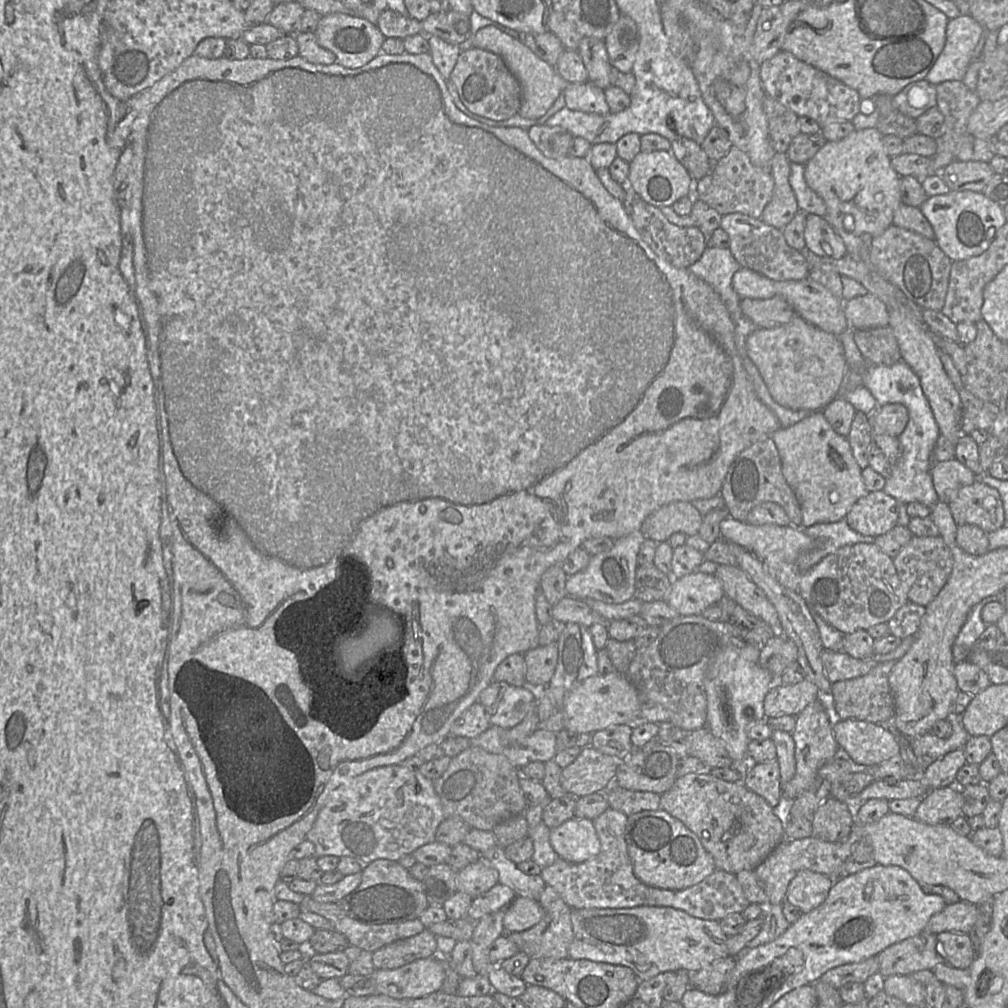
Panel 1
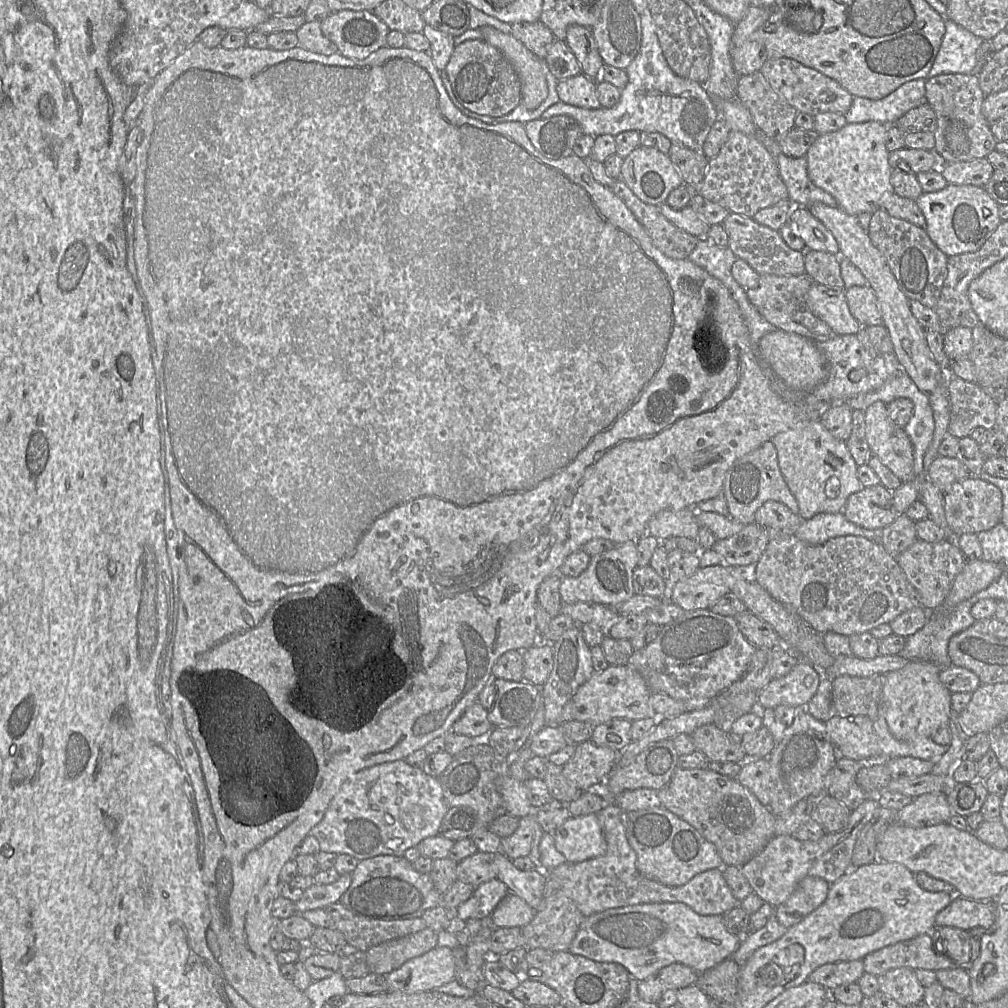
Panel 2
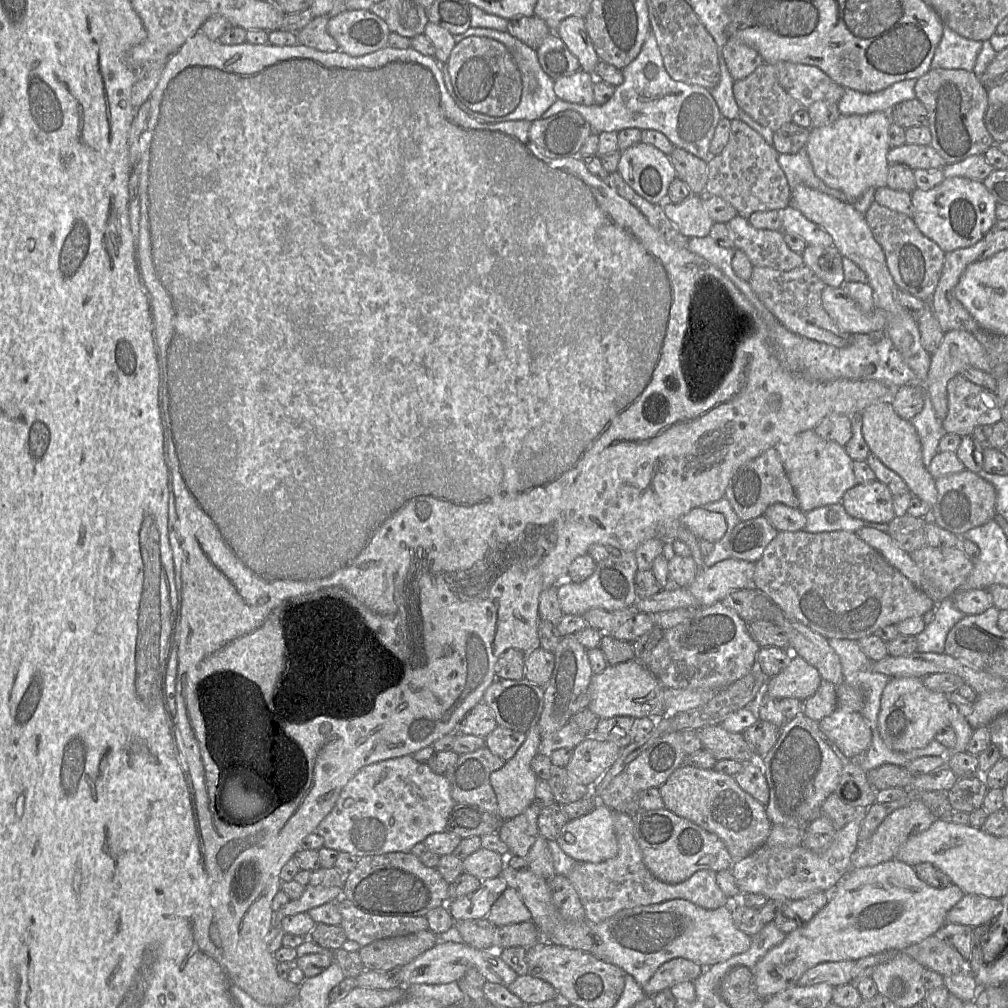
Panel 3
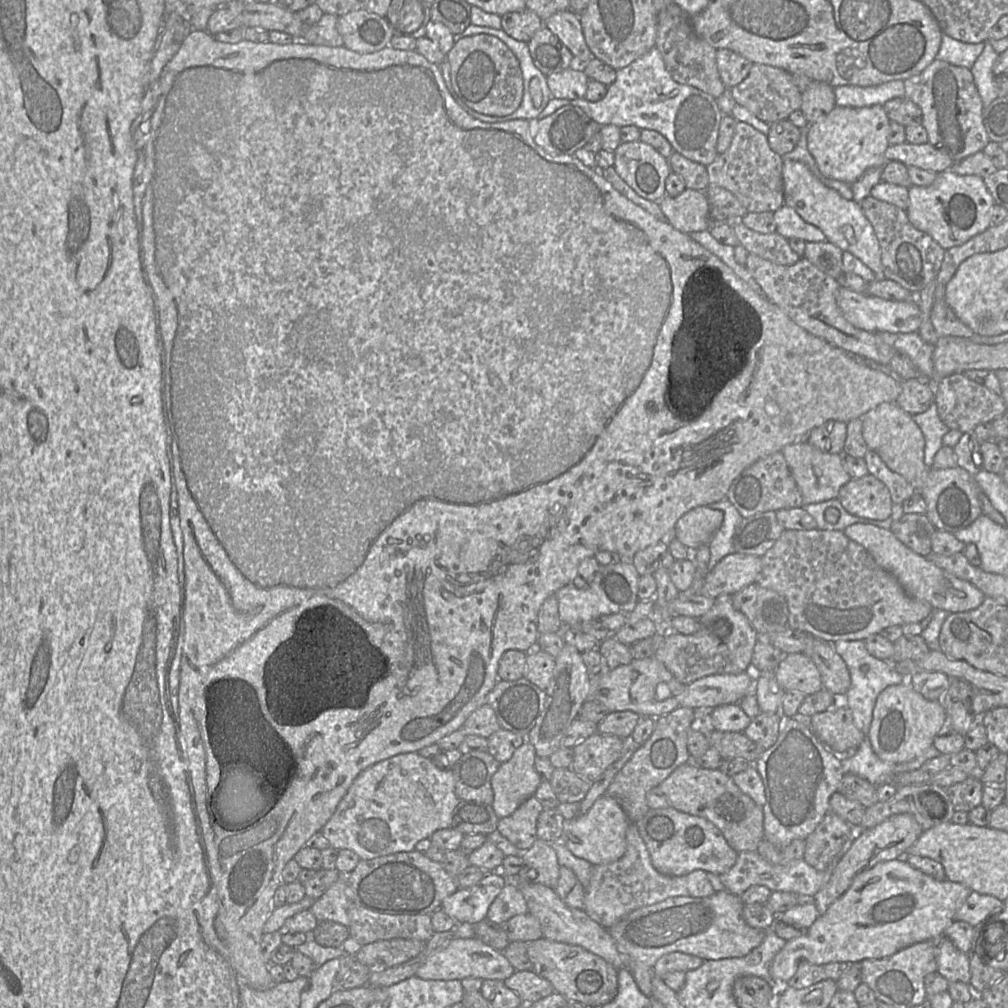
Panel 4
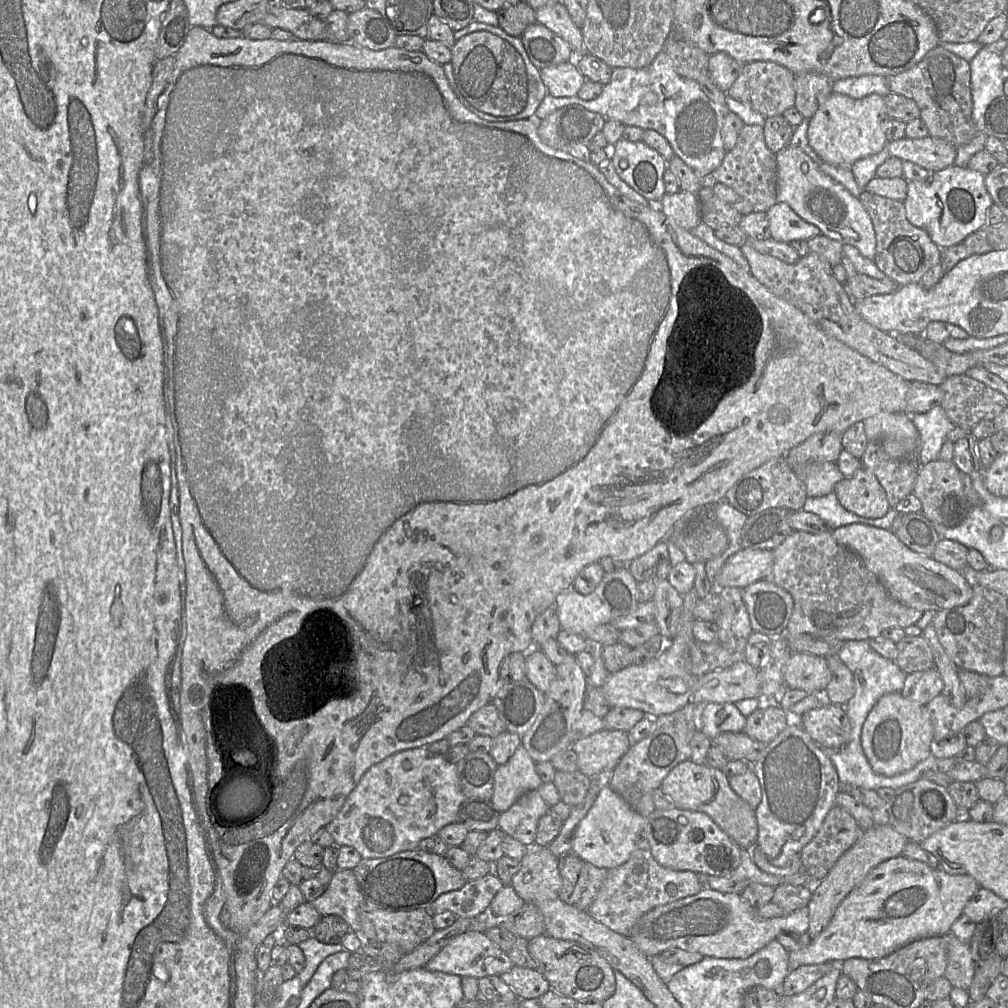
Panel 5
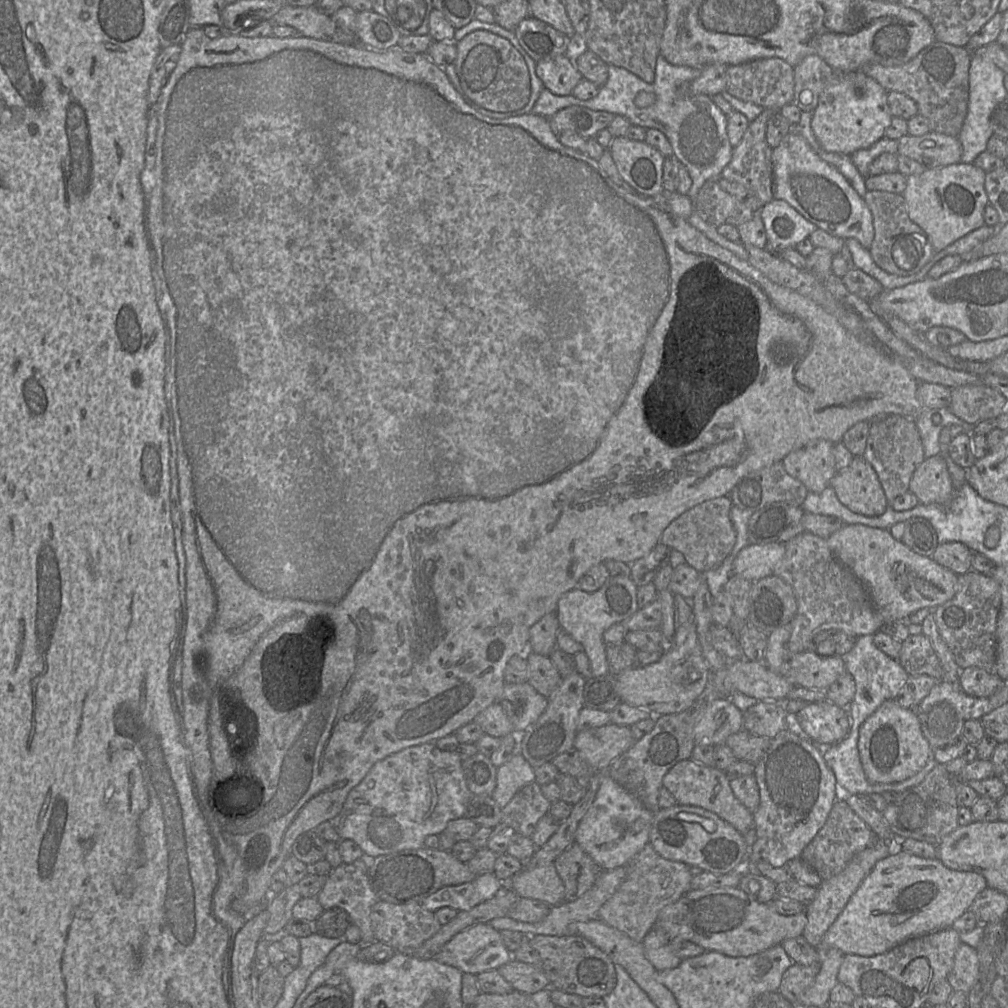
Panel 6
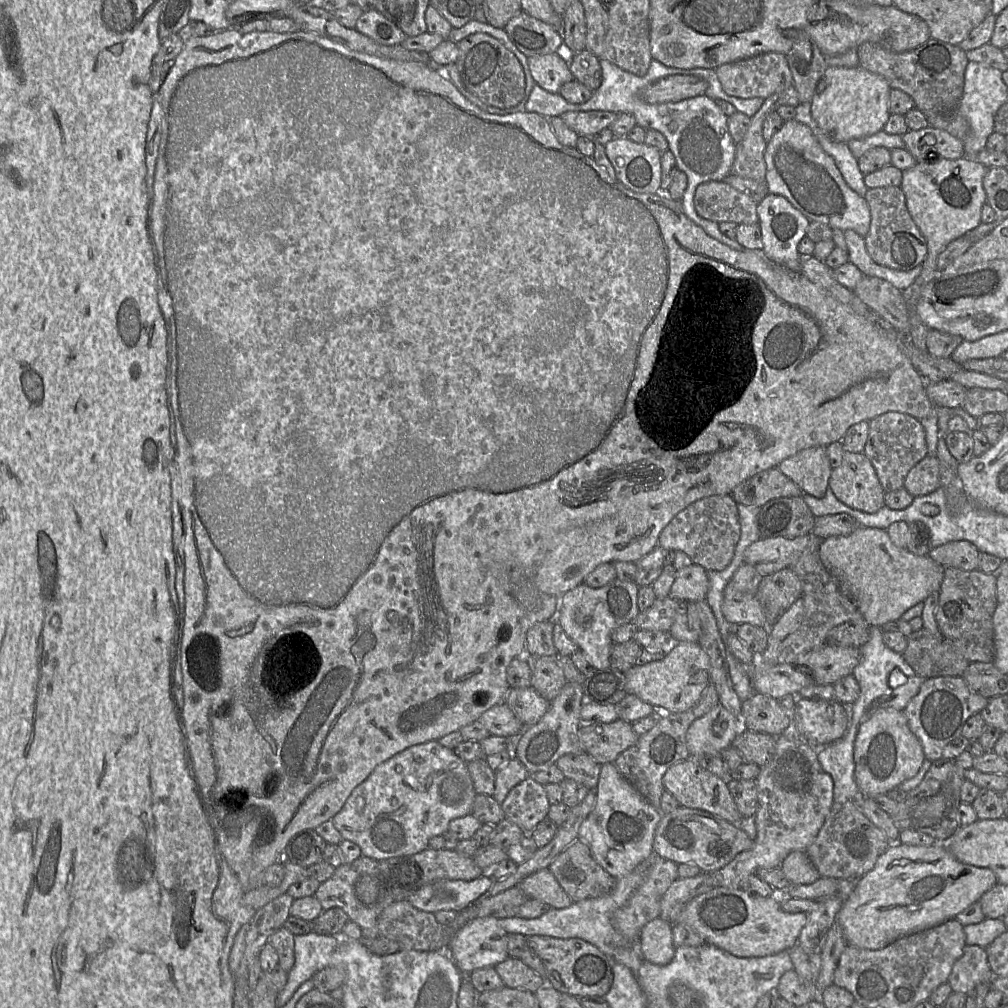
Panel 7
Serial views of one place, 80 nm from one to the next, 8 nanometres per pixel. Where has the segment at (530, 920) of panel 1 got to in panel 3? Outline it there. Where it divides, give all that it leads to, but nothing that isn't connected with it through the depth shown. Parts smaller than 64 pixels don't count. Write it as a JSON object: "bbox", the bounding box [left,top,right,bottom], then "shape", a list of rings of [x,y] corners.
{"bbox":[487,887,531,927],"shape":[[[507,887],[492,905],[487,917],[497,927],[531,920],[531,913],[517,891]]]}

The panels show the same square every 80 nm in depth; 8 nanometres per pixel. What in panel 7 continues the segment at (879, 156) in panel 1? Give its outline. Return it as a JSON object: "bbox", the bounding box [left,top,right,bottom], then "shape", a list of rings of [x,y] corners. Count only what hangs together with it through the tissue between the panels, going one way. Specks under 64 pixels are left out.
{"bbox":[811,66,891,143],"shape":[[[861,66],[854,68],[833,67],[826,69],[819,80],[812,101],[811,111],[818,127],[836,142],[848,143],[853,139],[863,139],[884,129],[889,111],[889,94],[891,87],[881,76],[871,73]]]}

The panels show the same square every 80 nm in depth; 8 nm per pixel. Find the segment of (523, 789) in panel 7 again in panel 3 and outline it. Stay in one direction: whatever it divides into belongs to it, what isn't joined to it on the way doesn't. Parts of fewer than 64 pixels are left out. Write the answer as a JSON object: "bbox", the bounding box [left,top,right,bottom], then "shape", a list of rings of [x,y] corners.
{"bbox":[497,803,540,857],"shape":[[[532,803],[521,814],[501,822],[497,833],[508,846],[510,855],[526,857],[539,835],[537,823],[540,810]]]}

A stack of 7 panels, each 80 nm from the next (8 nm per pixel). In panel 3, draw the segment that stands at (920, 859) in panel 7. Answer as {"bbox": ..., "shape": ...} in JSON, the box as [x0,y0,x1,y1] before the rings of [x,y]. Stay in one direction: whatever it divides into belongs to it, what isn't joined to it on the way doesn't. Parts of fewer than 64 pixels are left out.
{"bbox":[751,859,964,999],"shape":[[[891,859],[872,867],[851,869],[830,892],[827,904],[814,917],[771,948],[751,970],[756,991],[768,999],[780,991],[796,986],[798,980],[808,969],[823,963],[842,960],[857,961],[862,957],[885,951],[902,951],[935,932],[946,923],[947,912],[964,896],[964,892],[955,884],[945,888],[932,887],[920,880],[914,868],[904,862]]]}

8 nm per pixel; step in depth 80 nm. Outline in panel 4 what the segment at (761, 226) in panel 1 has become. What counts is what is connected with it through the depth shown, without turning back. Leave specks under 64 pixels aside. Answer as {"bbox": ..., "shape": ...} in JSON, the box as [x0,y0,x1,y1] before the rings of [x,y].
{"bbox":[732,220,800,265],"shape":[[[741,220],[732,223],[739,244],[749,253],[780,265],[793,265],[800,256],[792,250],[788,239],[777,232],[762,234],[746,227]]]}

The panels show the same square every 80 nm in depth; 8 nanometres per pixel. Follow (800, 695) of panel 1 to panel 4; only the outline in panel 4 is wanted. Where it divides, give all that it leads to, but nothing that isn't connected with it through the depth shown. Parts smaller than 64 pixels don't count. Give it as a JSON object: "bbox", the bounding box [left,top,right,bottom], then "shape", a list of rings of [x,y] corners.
{"bbox":[775,653,823,695],"shape":[[[804,653],[784,654],[775,676],[785,692],[800,691],[810,695],[823,689],[818,668]]]}

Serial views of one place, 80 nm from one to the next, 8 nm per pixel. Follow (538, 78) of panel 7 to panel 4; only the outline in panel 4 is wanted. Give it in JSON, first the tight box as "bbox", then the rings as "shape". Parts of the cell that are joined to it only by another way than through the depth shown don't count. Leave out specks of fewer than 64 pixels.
{"bbox":[546,63,589,100],"shape":[[[576,63],[561,72],[548,75],[546,79],[554,98],[569,100],[584,98],[589,80],[582,65]]]}

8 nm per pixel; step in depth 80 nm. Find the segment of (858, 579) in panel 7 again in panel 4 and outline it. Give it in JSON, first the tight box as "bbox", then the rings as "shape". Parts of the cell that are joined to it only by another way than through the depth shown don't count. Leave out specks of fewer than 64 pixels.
{"bbox":[843,523,986,613],"shape":[[[856,523],[843,532],[850,540],[863,546],[877,565],[892,574],[909,596],[929,603],[934,610],[940,609],[949,613],[966,612],[978,608],[986,598],[984,593],[970,582],[957,578],[937,567],[926,557],[912,551],[890,530]]]}

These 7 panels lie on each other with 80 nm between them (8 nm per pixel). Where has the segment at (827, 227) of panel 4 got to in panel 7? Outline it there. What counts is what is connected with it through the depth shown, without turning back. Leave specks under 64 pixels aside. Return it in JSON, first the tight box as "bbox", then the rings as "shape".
{"bbox":[764,119,871,237],"shape":[[[795,119],[785,121],[767,143],[764,158],[770,193],[785,197],[809,221],[826,224],[831,229],[851,229],[866,237],[871,222],[866,200],[848,186],[834,159],[823,150],[807,125]]]}

